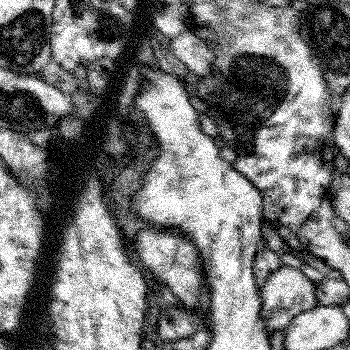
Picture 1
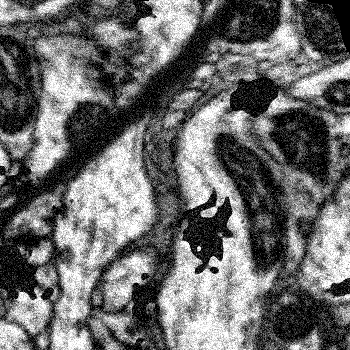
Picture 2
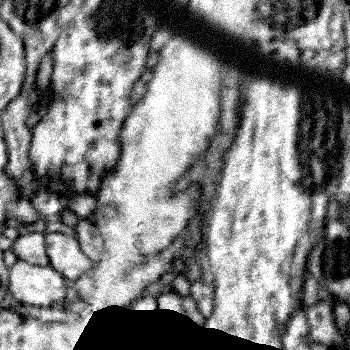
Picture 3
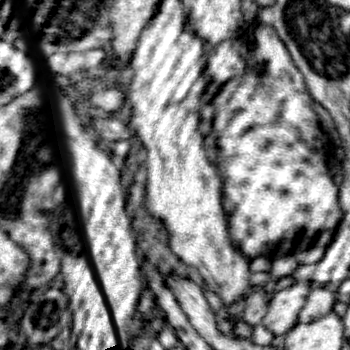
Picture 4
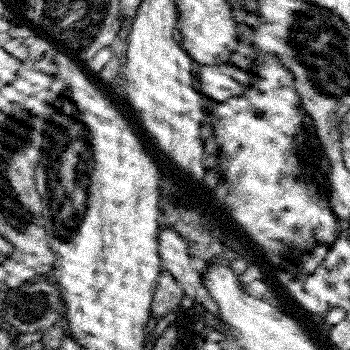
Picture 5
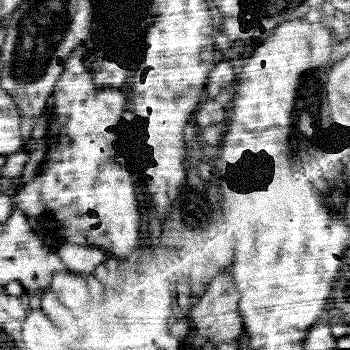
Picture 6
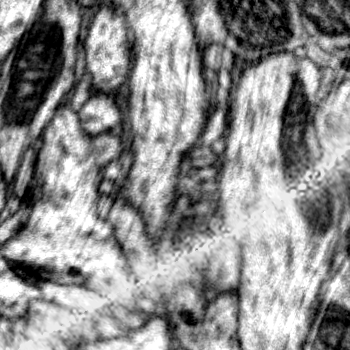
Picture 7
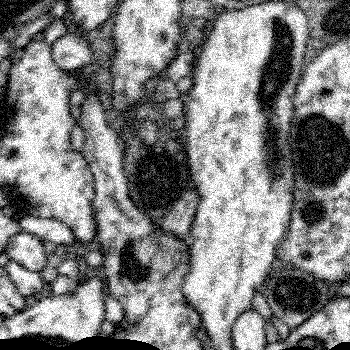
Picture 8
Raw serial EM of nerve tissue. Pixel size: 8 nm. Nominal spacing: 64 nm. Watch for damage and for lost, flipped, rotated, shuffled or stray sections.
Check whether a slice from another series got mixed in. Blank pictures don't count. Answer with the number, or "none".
none

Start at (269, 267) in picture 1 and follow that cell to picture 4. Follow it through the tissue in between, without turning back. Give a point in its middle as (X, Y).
(255, 308)

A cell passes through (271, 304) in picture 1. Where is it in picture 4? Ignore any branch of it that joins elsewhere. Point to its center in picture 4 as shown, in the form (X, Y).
(281, 314)

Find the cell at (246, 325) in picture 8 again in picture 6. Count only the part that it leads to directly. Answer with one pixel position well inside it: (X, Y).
(319, 344)

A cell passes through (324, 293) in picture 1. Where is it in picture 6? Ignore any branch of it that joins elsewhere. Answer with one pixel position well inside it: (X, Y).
(59, 315)

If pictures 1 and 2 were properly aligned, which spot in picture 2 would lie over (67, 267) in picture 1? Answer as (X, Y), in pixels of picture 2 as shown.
(237, 282)

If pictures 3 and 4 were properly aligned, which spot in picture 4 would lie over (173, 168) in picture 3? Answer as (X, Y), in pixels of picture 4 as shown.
(179, 247)

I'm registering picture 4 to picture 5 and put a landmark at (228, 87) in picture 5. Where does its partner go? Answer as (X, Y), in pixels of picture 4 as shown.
(236, 68)

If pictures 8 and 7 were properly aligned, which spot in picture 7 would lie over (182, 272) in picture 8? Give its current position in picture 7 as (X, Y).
(238, 317)

